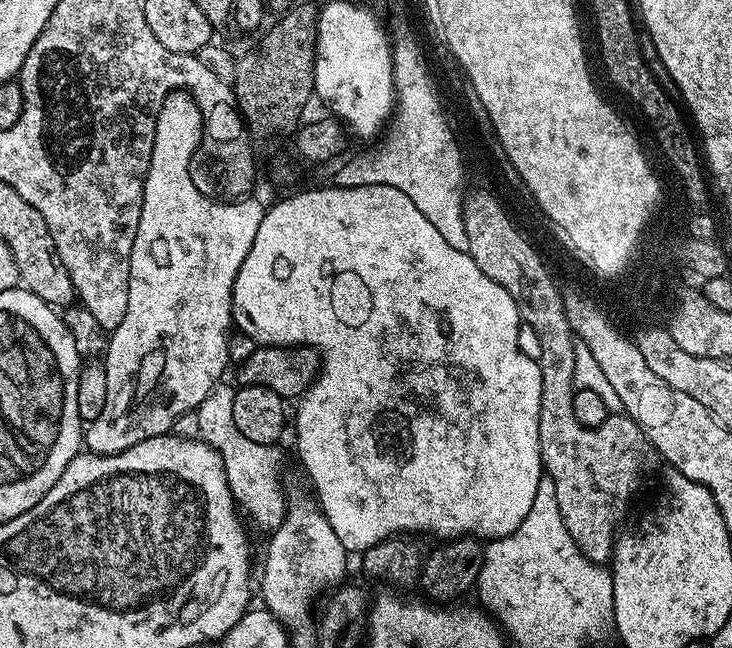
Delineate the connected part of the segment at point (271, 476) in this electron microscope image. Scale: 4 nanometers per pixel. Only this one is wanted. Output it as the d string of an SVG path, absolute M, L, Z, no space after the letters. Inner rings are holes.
M221 380L211 388L210 394L206 396L195 409L198 414L199 437L205 443L217 451L222 468L227 476L228 488L231 497L244 506L245 510L252 516L253 520L267 530L274 530L284 520L286 511L286 500L283 491L276 489L274 482L276 478L276 462L274 460L274 451L269 445L252 442L236 426L234 426L234 394L235 387L228 385L227 381Z

